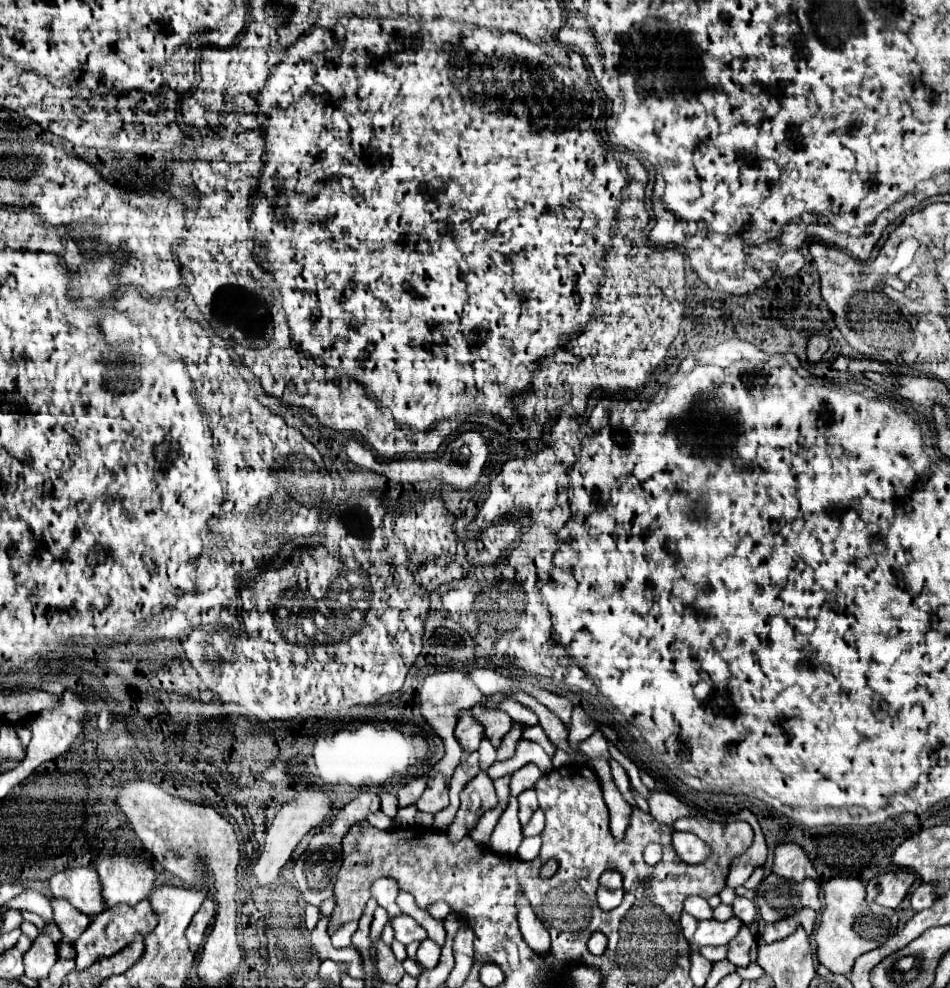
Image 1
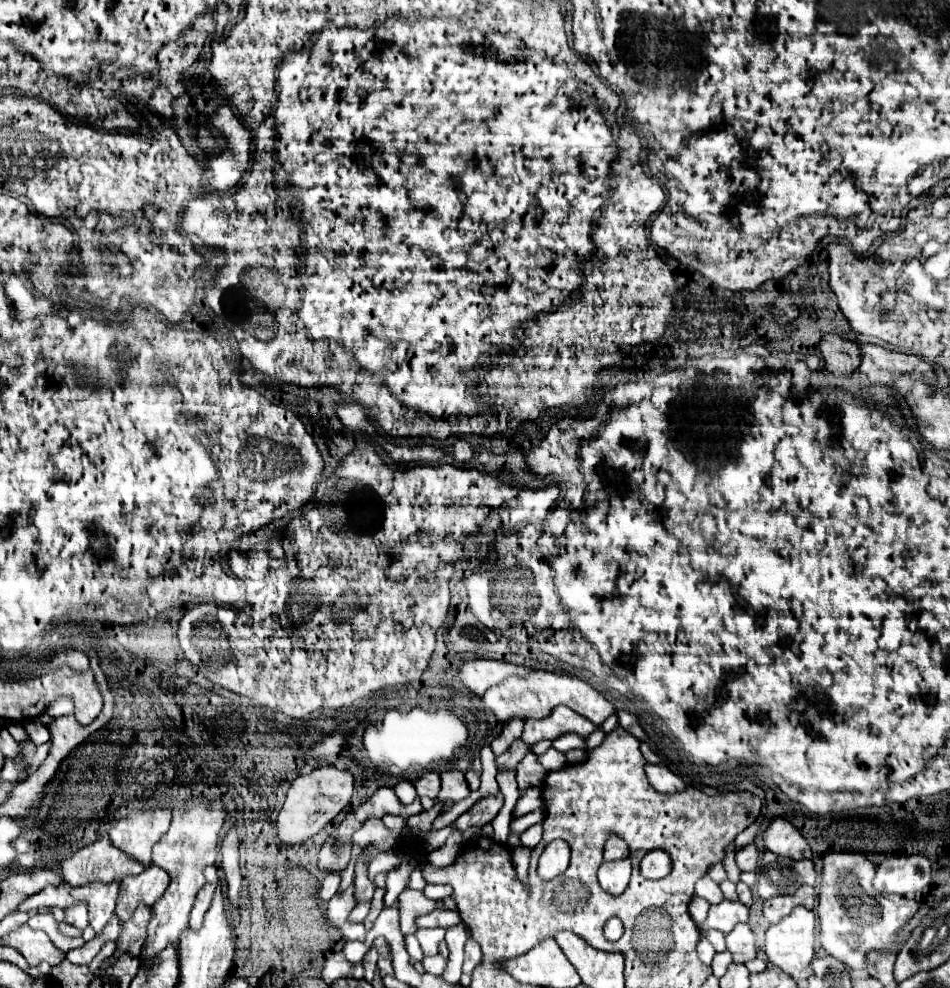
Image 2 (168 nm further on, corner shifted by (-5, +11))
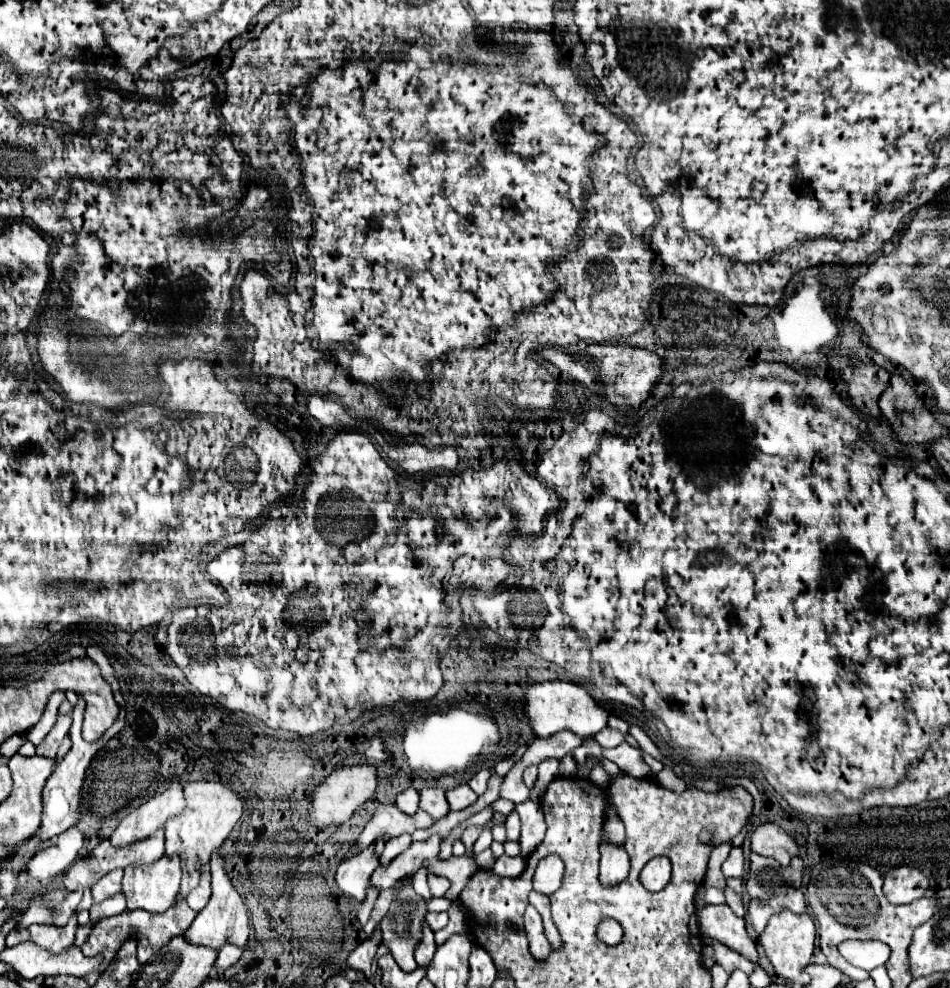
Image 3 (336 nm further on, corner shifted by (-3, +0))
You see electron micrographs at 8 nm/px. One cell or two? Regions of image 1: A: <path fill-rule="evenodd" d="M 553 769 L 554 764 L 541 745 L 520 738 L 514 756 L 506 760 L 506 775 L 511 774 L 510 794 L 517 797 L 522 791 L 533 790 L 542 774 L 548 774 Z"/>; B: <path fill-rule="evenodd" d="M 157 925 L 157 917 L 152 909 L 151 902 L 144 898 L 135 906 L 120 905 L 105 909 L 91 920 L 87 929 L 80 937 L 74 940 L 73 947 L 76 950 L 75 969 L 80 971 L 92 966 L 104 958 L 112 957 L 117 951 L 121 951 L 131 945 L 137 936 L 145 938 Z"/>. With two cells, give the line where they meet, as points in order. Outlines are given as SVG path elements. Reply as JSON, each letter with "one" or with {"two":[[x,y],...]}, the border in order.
{"A":{"two":[[542,773],[532,762],[528,762],[511,774]]},"B":"one"}

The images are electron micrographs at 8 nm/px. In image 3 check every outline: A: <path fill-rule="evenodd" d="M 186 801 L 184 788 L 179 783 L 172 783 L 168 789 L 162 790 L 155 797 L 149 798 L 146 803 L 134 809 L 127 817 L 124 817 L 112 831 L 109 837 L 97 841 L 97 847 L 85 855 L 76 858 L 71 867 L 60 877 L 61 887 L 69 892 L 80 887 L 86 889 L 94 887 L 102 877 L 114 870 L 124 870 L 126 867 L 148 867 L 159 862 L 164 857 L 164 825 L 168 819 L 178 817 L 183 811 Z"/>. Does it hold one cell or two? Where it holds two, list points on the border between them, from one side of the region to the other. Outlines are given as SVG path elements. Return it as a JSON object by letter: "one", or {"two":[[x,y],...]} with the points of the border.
{"A":{"two":[[163,828],[141,841],[124,847],[113,846],[108,841],[109,837]]}}

